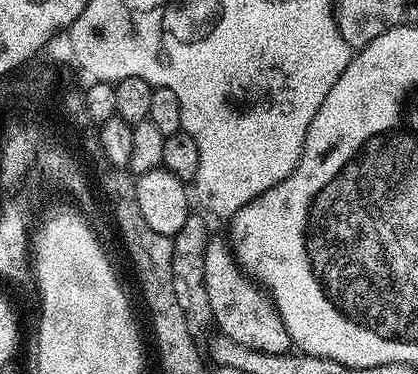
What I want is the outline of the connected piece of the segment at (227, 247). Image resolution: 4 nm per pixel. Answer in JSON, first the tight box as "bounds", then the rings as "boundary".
{"bounds":[204,237,292,354],"boundary":[[[211,237],[207,245],[207,256],[204,260],[204,283],[208,290],[208,304],[211,305],[211,316],[217,333],[233,338],[241,336],[245,348],[260,353],[289,354],[292,350],[290,333],[274,307],[269,294],[238,265],[232,253],[232,246],[225,237]]]}

